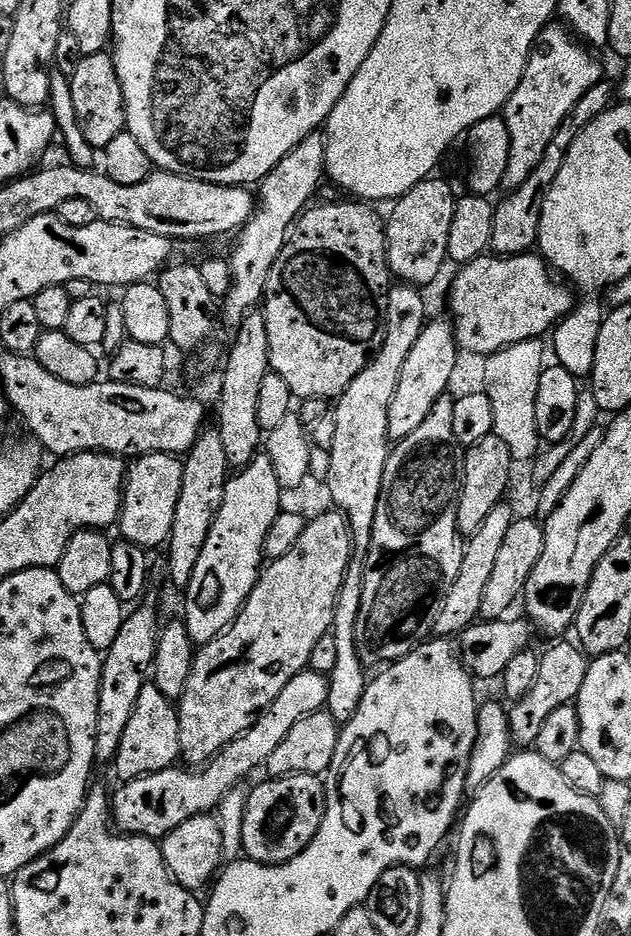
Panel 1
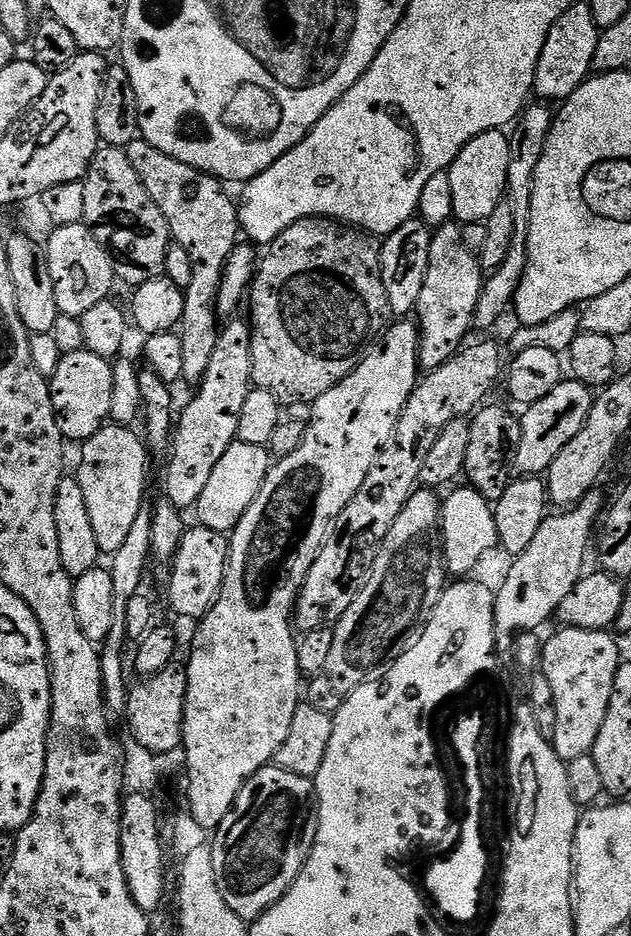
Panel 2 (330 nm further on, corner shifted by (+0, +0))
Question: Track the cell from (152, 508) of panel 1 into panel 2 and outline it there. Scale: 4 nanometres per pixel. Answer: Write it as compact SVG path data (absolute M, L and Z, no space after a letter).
M109 423L89 440L83 441L80 469L74 472L86 498L86 510L94 525L101 553L111 554L126 543L138 510L146 503L144 491L148 488L148 456L150 449L140 436L128 426Z

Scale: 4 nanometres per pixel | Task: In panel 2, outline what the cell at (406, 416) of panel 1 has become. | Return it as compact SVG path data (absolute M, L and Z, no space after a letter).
M449 222L433 231L430 266L414 313L420 330L420 368L425 373L433 372L465 347L468 331L473 331L476 323L478 298L485 279L486 272L480 266L477 253L470 251L462 242L459 223Z

